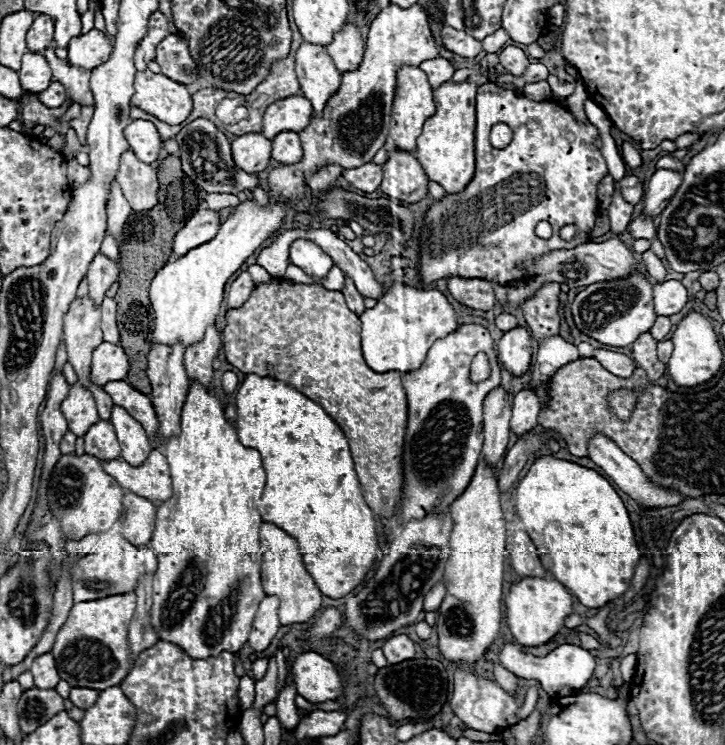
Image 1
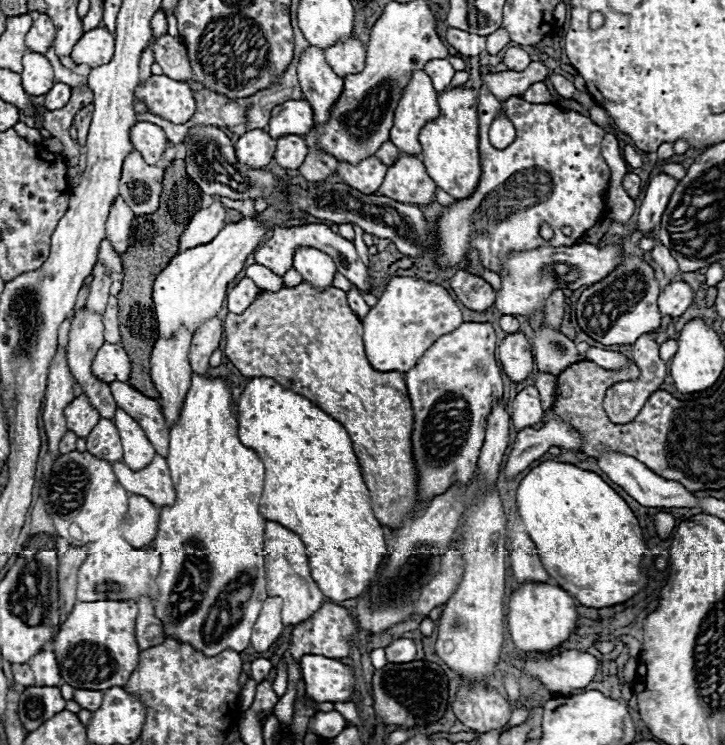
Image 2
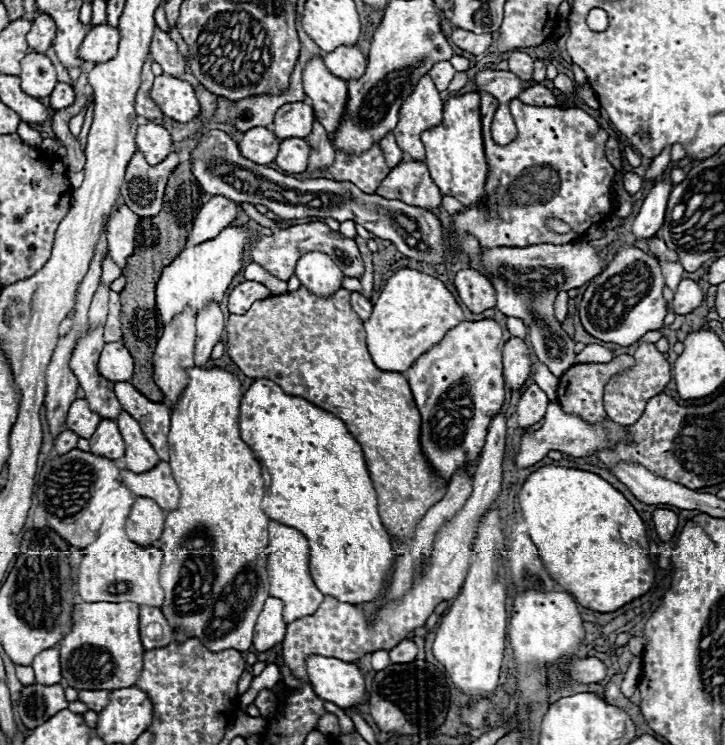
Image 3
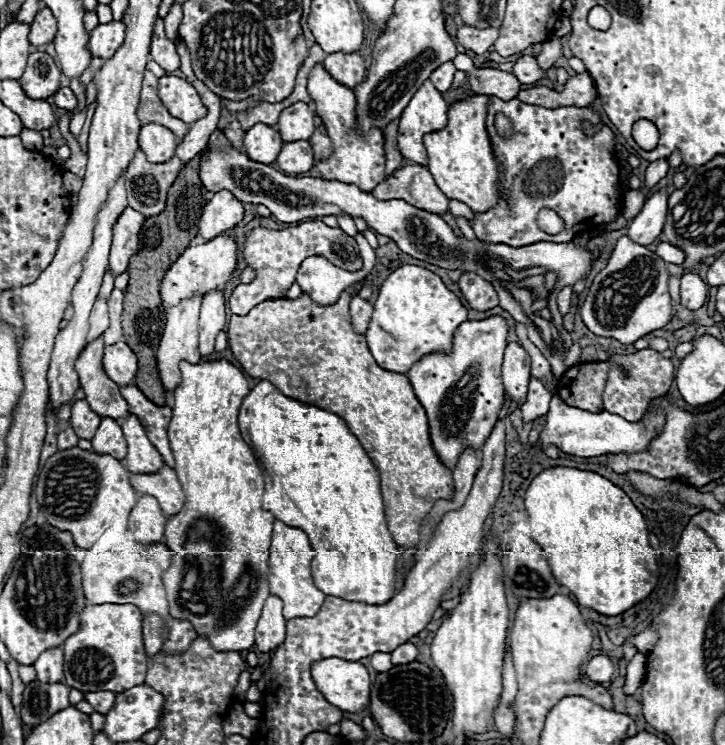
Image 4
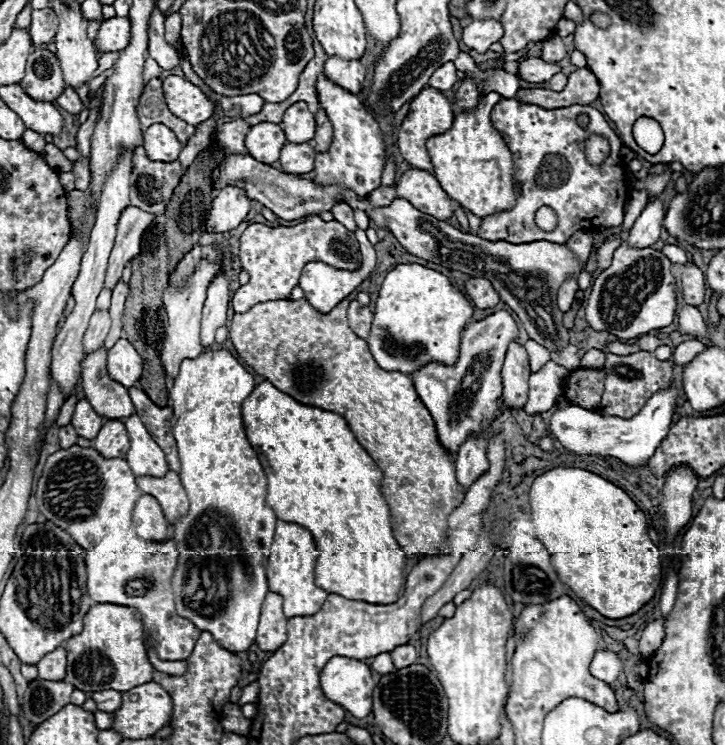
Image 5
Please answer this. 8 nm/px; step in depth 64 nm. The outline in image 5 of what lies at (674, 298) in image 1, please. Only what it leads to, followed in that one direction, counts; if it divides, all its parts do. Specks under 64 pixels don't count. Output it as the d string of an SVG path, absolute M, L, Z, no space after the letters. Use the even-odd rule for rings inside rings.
M694 262L684 264L682 286L684 286L684 300L686 300L686 304L700 306L704 302L704 294L706 294L704 274L702 274L702 270Z

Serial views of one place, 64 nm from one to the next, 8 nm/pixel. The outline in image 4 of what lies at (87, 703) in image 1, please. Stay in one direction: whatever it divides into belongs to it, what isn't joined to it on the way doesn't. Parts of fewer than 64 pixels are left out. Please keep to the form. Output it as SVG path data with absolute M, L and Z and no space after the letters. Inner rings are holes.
M98 690L98 692L88 692L84 694L84 700L88 700L90 704L94 704L94 710L100 714L106 714L112 706L114 706L114 692L108 690Z

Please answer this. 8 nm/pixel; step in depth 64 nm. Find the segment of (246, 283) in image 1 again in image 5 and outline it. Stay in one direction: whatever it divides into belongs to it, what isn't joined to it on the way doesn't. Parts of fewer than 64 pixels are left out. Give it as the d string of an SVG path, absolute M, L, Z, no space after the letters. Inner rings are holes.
M310 214L304 222L296 226L278 226L270 228L266 224L250 224L240 236L238 252L242 268L250 274L250 282L240 286L232 298L234 312L248 312L252 306L268 300L290 298L292 288L300 280L300 272L308 262L326 262L338 270L356 270L360 268L360 248L356 236L346 230L340 222L324 222L320 216Z

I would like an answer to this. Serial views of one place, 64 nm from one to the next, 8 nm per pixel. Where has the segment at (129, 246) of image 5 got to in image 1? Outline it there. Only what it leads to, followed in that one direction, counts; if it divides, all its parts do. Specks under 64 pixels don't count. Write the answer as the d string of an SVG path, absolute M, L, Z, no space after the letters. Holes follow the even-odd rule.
M112 184L110 198L108 198L108 232L116 238L118 246L122 244L122 230L130 214L132 214L132 208L128 206L124 194L120 192L118 184Z

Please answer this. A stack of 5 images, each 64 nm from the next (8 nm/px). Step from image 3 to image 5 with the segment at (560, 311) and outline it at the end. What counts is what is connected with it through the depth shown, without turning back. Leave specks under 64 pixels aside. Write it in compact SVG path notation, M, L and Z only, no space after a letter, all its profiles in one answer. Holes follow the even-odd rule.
M572 276L572 278L564 280L564 284L560 286L560 290L558 290L558 306L560 306L562 312L570 310L576 290L578 290L578 276Z

